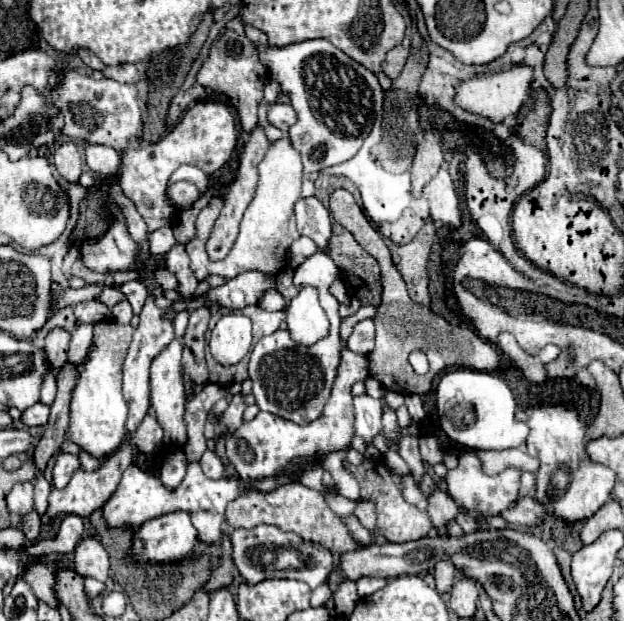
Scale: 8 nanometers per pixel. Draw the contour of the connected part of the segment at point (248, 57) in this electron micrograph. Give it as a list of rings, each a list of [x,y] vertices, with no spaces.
[[[240,19],[230,21],[226,25],[226,29],[222,31],[222,35],[212,41],[210,57],[202,65],[202,69],[198,71],[198,83],[202,87],[212,87],[214,91],[222,91],[224,95],[228,95],[230,101],[232,101],[232,105],[238,111],[242,131],[250,133],[258,125],[256,109],[258,109],[258,103],[263,99],[263,90],[266,81],[268,81],[268,71],[266,71],[266,67],[258,59],[256,45],[246,39],[242,21]]]

